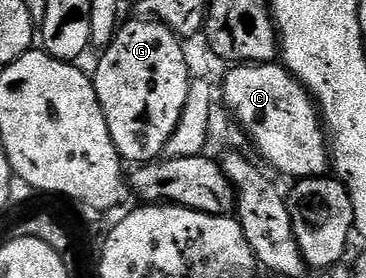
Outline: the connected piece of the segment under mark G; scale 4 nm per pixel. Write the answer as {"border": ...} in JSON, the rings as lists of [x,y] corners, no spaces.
{"border":[[[132,19],[128,24],[120,23],[111,43],[102,49],[93,83],[119,155],[138,166],[164,155],[166,143],[181,122],[193,72],[187,69],[180,38],[166,25],[156,20]]]}

